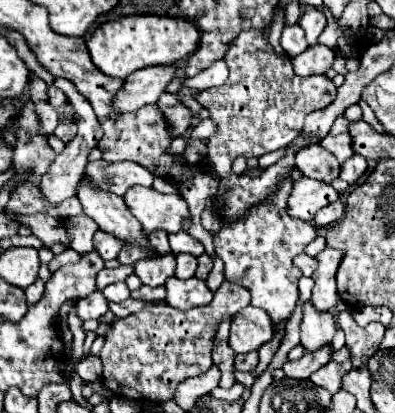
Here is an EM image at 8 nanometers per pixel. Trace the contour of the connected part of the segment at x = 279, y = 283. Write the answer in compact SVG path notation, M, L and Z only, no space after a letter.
M287 178L277 186L277 192L271 194L269 202L251 208L239 222L223 224L219 234L213 236L215 254L225 262L225 280L251 292L251 304L269 314L273 330L291 318L299 300L297 282L301 278L301 270L293 266L293 258L301 254L313 238L317 238L317 228L311 222L297 222L285 214L285 198L289 198L291 184L291 178Z

